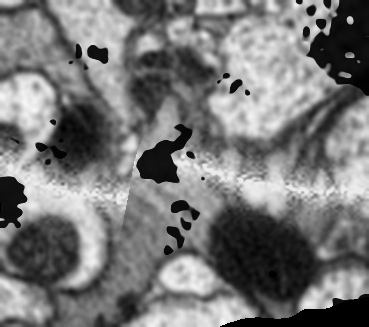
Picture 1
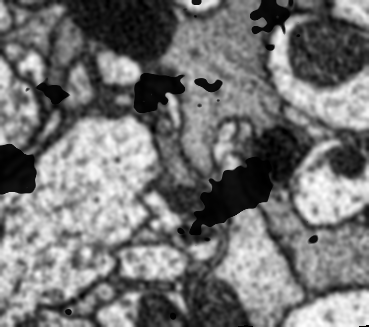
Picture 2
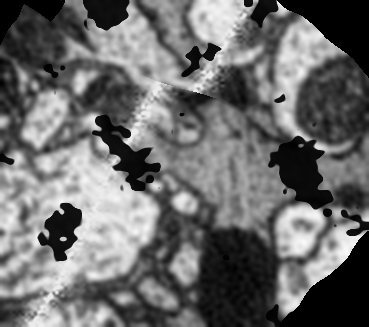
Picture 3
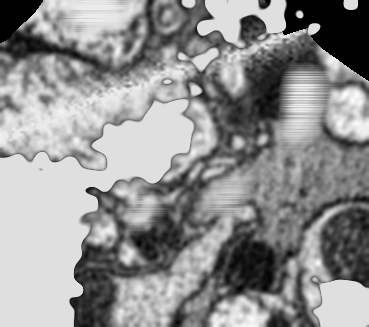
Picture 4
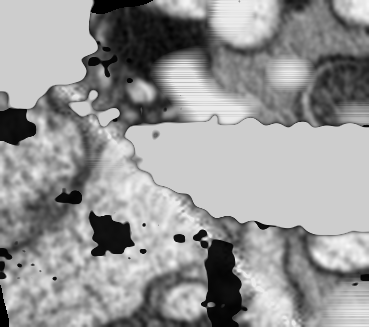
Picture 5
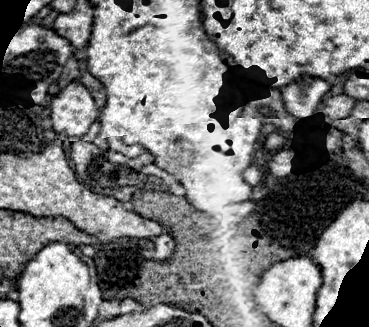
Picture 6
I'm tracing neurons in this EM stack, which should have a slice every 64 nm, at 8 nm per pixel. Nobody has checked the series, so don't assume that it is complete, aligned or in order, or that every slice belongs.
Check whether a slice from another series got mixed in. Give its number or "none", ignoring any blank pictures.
none

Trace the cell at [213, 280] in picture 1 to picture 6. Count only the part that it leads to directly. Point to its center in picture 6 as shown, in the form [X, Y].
[286, 291]

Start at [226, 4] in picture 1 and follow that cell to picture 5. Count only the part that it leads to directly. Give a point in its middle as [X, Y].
[188, 302]

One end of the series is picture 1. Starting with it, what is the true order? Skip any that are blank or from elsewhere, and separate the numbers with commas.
1, 2, 3, 4, 5, 6

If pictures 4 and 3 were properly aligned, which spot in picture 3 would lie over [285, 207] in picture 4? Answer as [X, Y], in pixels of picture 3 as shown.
[230, 135]

